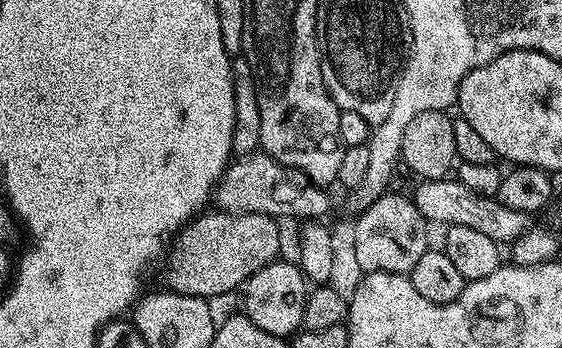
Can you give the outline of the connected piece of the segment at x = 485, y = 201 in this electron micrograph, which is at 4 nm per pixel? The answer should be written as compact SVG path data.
M457 178L423 180L417 186L419 188L412 192L412 199L427 222L434 223L435 220L441 226L459 224L480 230L480 234L488 234L488 238L495 240L499 246L513 244L516 238L532 227L531 217L527 213L504 206L497 196L485 196L476 194L476 190L468 190L468 186L464 186Z

